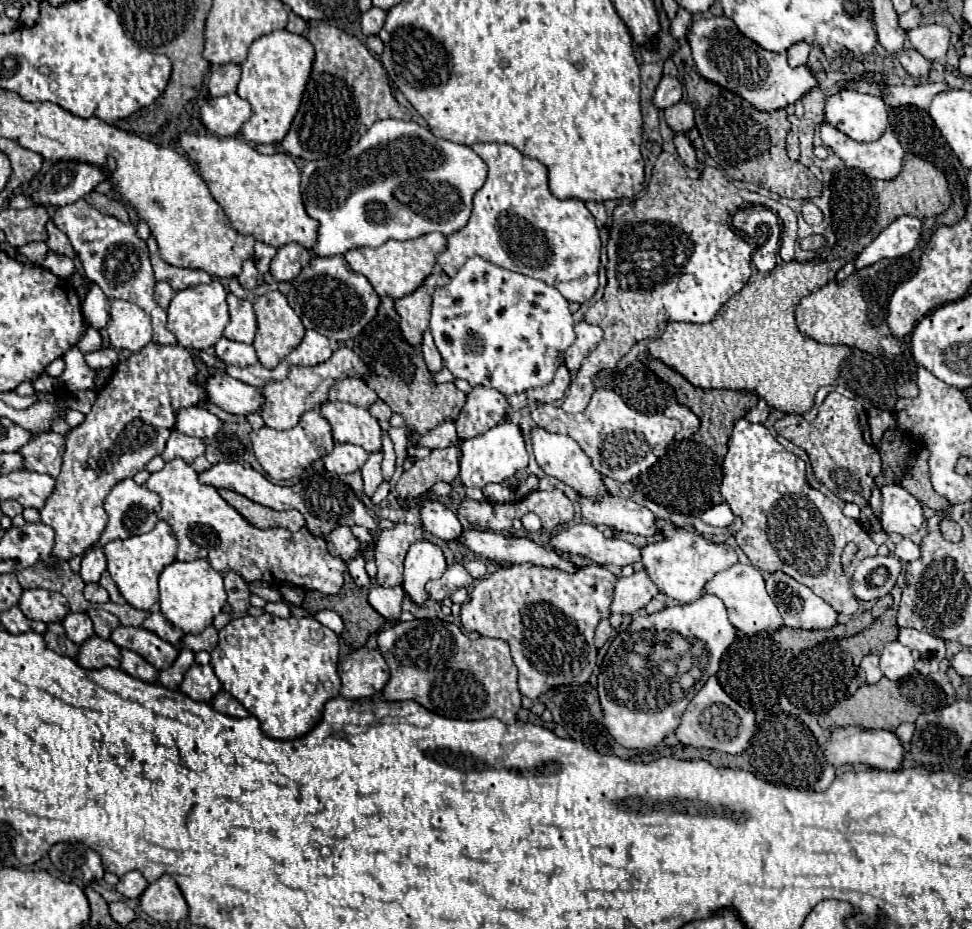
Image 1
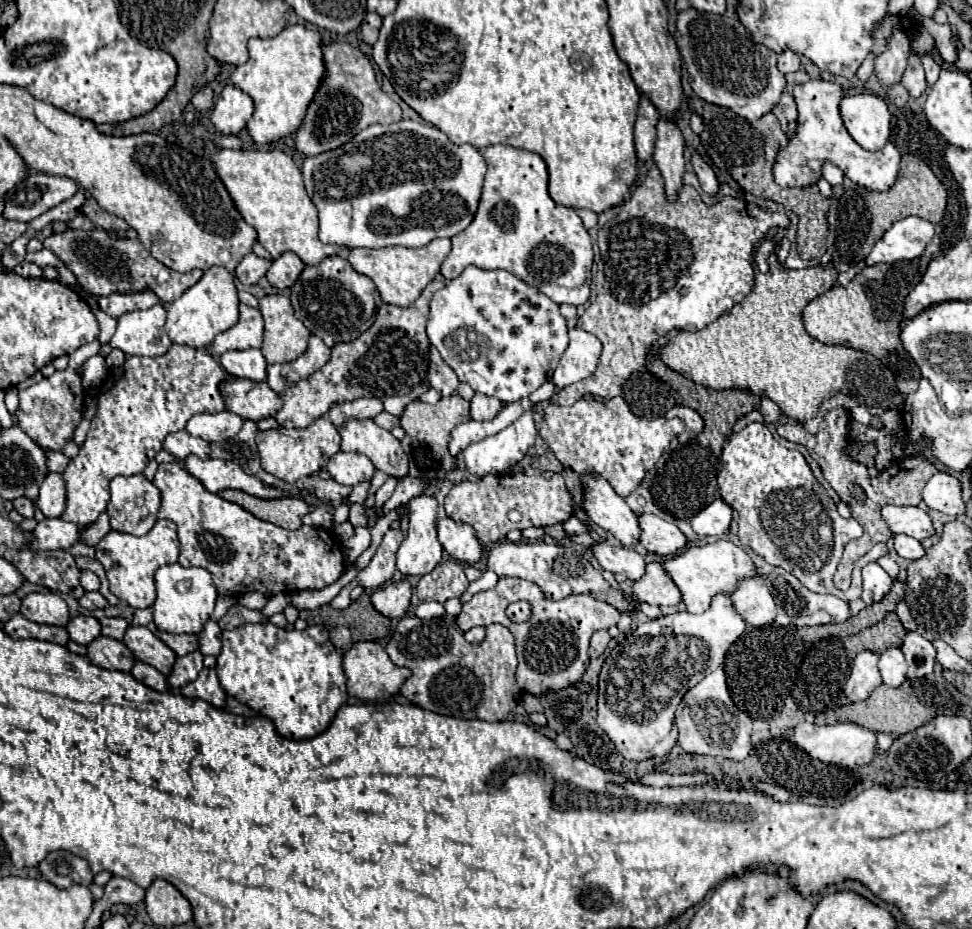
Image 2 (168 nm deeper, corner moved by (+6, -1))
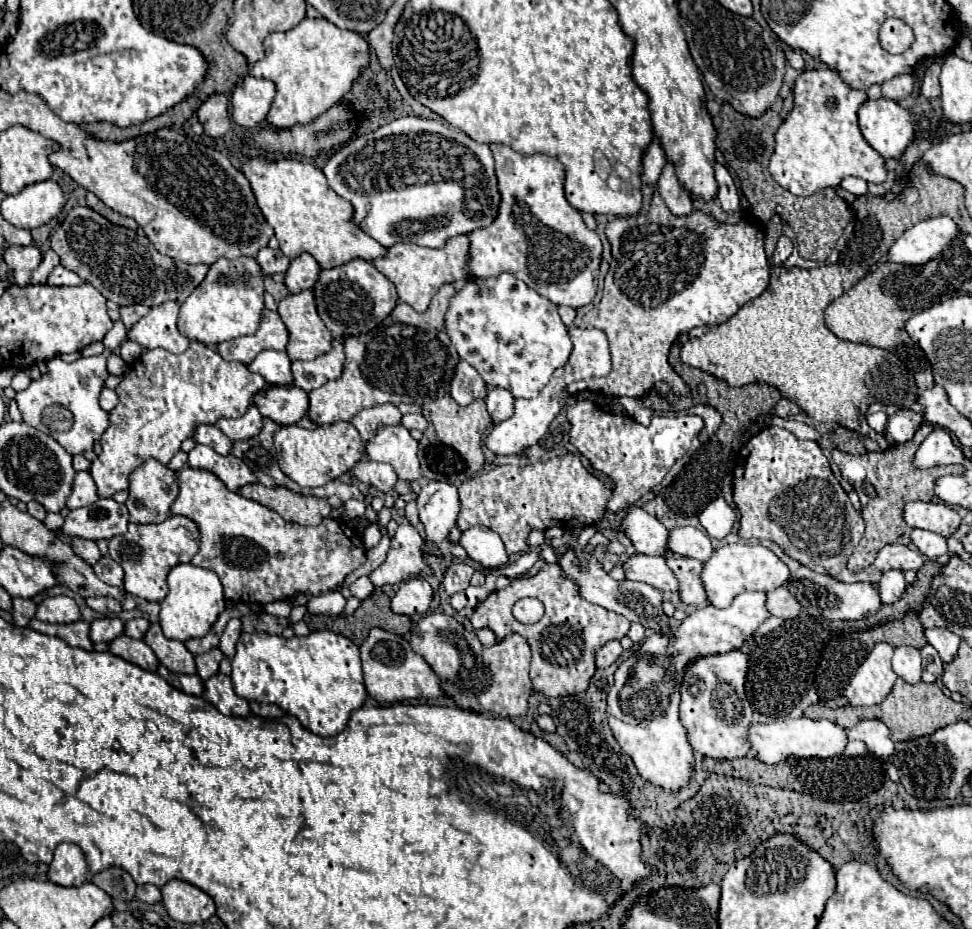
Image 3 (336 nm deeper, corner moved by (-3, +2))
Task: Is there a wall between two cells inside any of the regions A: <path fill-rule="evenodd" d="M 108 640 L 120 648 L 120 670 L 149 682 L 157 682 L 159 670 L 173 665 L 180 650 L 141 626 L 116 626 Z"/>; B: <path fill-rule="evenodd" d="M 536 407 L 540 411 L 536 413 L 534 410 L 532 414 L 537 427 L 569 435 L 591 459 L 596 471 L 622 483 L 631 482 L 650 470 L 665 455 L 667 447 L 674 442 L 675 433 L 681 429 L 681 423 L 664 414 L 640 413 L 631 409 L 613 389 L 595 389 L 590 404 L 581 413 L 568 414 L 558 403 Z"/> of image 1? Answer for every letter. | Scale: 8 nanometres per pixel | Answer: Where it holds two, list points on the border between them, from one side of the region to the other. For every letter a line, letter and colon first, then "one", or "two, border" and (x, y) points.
A: two, border (120, 648), (133, 650), (158, 670)
B: one

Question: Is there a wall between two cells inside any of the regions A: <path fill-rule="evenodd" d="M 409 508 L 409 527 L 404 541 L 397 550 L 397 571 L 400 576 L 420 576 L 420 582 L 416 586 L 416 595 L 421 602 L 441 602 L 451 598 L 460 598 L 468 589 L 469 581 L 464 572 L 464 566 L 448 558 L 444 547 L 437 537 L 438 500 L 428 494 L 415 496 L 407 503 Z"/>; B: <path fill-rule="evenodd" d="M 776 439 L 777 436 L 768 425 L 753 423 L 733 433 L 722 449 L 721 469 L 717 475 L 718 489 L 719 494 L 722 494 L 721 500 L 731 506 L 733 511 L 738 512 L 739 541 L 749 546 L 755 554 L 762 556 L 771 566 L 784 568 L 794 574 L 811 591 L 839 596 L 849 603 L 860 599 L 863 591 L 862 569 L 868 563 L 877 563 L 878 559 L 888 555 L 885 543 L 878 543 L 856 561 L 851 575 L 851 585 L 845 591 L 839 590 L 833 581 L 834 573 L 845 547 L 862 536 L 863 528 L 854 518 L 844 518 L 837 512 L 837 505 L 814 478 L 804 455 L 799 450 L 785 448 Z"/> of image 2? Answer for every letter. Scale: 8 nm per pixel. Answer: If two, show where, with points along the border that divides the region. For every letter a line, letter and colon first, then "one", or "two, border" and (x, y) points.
A: two, border (444, 557), (433, 568), (421, 577)
B: one

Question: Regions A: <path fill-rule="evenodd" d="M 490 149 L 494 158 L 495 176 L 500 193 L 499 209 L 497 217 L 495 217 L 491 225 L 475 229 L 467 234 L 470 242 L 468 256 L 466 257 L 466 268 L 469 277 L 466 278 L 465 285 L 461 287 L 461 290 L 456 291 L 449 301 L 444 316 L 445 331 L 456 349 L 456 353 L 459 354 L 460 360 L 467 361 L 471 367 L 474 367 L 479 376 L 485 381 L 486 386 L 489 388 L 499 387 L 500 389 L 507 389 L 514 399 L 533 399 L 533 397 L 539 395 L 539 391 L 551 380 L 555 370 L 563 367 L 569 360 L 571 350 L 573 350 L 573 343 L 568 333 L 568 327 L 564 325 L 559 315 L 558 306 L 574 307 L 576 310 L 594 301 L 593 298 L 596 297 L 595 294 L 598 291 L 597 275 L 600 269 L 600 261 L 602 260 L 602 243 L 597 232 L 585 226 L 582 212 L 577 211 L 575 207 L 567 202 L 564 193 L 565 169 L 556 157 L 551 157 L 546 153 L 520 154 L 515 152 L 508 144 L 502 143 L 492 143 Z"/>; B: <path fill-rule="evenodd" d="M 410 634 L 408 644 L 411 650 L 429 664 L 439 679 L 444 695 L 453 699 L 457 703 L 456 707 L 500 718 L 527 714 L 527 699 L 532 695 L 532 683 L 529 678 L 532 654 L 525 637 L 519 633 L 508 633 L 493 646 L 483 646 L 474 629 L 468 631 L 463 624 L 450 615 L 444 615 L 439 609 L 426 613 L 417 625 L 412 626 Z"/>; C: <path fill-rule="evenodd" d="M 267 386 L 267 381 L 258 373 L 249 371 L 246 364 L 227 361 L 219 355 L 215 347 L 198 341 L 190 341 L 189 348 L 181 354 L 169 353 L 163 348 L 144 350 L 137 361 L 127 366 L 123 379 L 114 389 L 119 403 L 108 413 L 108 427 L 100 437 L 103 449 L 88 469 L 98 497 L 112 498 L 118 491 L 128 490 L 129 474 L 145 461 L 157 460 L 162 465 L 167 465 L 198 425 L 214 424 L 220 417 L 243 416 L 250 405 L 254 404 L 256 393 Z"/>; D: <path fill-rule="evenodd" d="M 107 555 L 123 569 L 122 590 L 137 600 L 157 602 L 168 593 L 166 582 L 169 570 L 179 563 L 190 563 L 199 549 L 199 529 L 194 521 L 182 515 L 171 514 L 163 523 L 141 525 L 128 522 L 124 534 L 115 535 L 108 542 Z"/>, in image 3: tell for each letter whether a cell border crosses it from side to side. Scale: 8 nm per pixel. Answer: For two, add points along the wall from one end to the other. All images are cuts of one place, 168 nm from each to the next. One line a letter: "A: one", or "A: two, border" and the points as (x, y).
A: two, border (469, 277), (487, 277), (503, 271), (510, 272), (558, 305)
B: one
C: one
D: one

